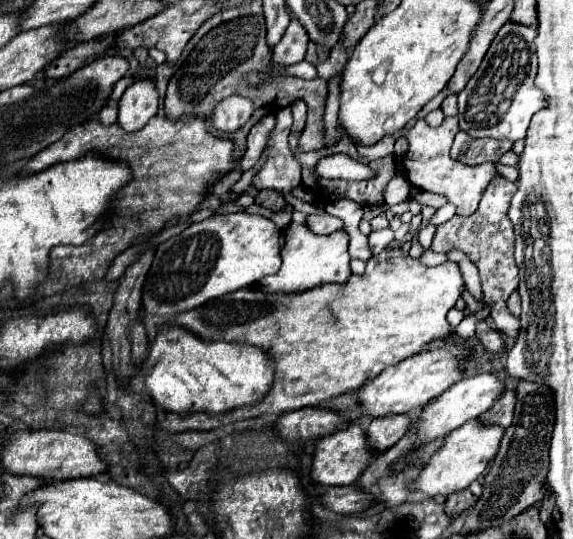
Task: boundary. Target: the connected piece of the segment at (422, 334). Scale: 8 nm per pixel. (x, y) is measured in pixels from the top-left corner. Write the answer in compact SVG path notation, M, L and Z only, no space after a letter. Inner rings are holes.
M386 248L382 250L378 256L374 254L368 262L366 262L366 270L364 274L352 274L350 280L346 284L322 284L322 286L316 286L312 290L304 290L304 292L290 292L290 294L266 294L266 292L260 292L256 288L242 288L242 290L236 290L232 294L224 294L222 298L216 298L212 302L206 302L204 306L196 308L196 310L190 310L188 314L178 314L172 322L174 324L180 324L184 328L188 328L190 332L198 334L200 338L204 340L236 340L236 342L246 342L246 344L252 344L252 346L258 346L258 348L264 348L264 350L270 350L272 356L276 358L276 374L274 374L274 384L272 384L272 390L270 394L264 396L264 400L260 402L260 414L282 414L282 412L292 412L292 410L298 410L298 408L304 408L304 406L320 406L320 404L326 404L332 400L332 396L340 396L340 394L346 394L346 392L352 392L352 390L360 390L364 386L364 382L376 378L376 374L380 374L384 368L392 366L392 364L398 364L402 362L404 358L412 356L412 354L418 354L422 348L426 348L430 342L434 340L444 340L452 334L452 328L446 320L446 314L448 310L456 304L456 300L462 296L464 292L464 280L462 280L462 272L458 268L456 262L450 262L446 260L444 264L440 266L426 266L422 264L418 258L412 258L412 256L404 256L400 252L400 248Z

